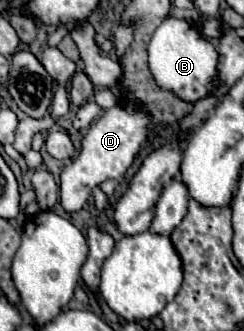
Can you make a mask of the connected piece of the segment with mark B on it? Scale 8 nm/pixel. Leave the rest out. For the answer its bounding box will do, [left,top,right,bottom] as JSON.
[149,18,217,102]

